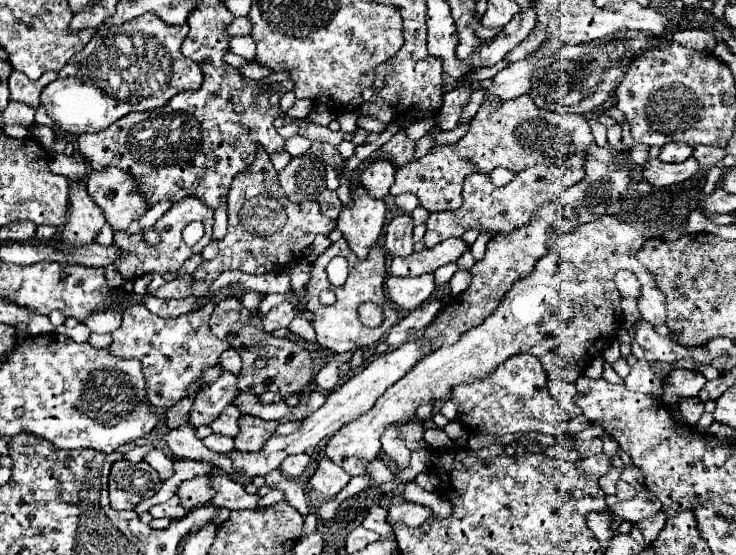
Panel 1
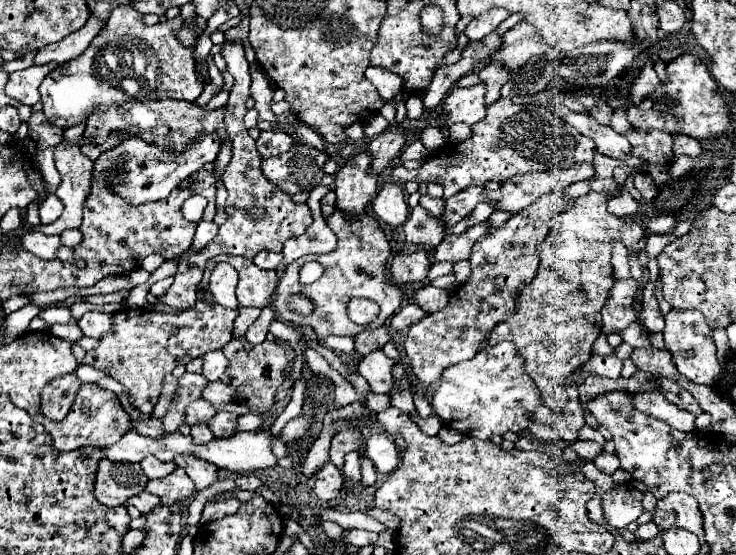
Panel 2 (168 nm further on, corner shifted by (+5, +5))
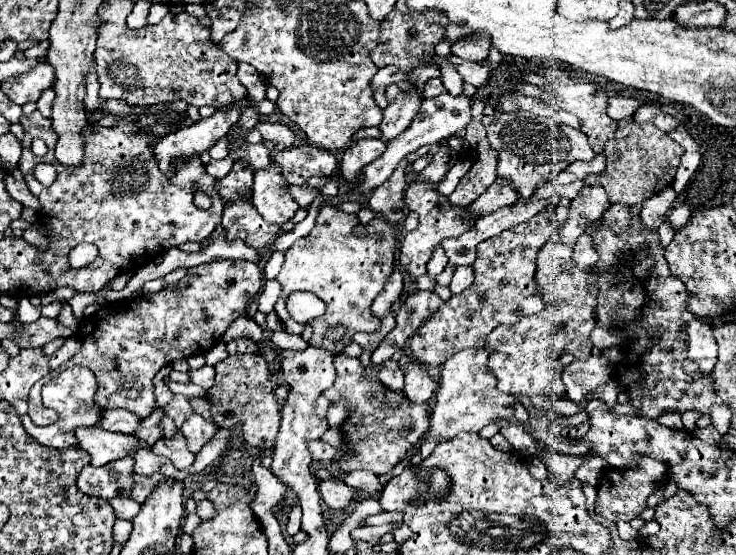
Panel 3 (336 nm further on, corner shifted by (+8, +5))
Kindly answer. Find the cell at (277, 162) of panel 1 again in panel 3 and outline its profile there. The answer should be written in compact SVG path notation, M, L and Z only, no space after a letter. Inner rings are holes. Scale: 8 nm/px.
M259 122L255 126L265 140L273 140L275 144L285 144L291 146L295 142L295 134L291 132L291 128L287 128L285 124L271 124L271 122Z

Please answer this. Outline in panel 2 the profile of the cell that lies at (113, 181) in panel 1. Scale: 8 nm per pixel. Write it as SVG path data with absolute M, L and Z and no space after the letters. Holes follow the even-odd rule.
M208 134L192 142L182 154L174 154L168 150L162 150L154 144L144 142L142 138L128 138L120 146L106 150L98 156L94 162L92 176L106 176L108 188L124 198L130 206L140 206L144 202L162 200L174 190L184 178L198 172L206 162L214 162L220 150L220 138L216 134Z

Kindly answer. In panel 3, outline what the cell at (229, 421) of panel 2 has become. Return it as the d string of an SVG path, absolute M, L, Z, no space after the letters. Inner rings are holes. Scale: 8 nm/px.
M189 398L189 404L191 404L191 406L193 406L193 410L195 410L197 414L201 414L205 420L211 420L207 398Z

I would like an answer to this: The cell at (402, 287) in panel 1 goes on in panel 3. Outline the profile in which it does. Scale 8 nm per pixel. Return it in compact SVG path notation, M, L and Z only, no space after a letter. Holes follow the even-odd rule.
M411 182L409 188L405 190L405 204L409 206L409 210L419 214L419 226L417 226L417 230L413 230L405 236L405 240L401 244L399 264L413 278L419 278L421 274L425 274L425 266L431 260L435 246L439 246L445 238L461 236L463 230L473 226L475 218L471 216L469 206L453 206L453 204L449 204L447 196L439 196L437 184L433 184L433 182Z

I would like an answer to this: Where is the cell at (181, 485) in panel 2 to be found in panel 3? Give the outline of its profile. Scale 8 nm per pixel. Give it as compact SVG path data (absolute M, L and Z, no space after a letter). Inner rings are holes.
M133 474L133 476L135 476L135 478L133 478L131 498L133 498L135 502L145 502L145 500L147 500L147 496L151 494L153 486L157 486L161 480L165 480L161 474L153 474L153 476L149 476L149 478L139 476L139 474Z

